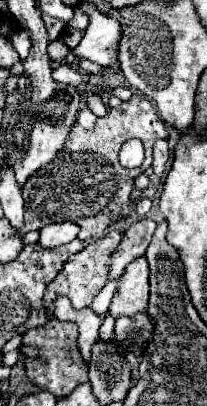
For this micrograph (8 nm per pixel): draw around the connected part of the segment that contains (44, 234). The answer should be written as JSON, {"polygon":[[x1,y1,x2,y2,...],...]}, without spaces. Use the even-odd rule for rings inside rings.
{"polygon":[[61,222,61,224,49,224,41,228,41,240,43,248,57,248,63,244,69,244,71,240,77,238,79,226,75,222]]}

